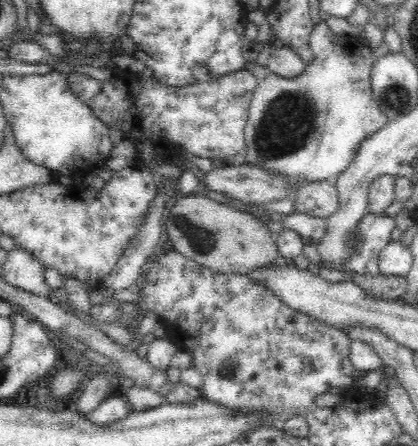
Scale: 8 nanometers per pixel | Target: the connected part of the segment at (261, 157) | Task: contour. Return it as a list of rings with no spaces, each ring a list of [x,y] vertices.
[[[323,20],[312,29],[309,48],[313,52],[313,60],[306,64],[305,71],[299,77],[282,80],[275,78],[268,66],[251,65],[248,62],[244,65],[257,80],[244,128],[246,163],[286,177],[291,195],[295,195],[303,184],[333,181],[349,167],[361,143],[390,121],[372,96],[371,69],[377,61],[377,53],[373,53],[373,49],[357,37],[332,33]]]

